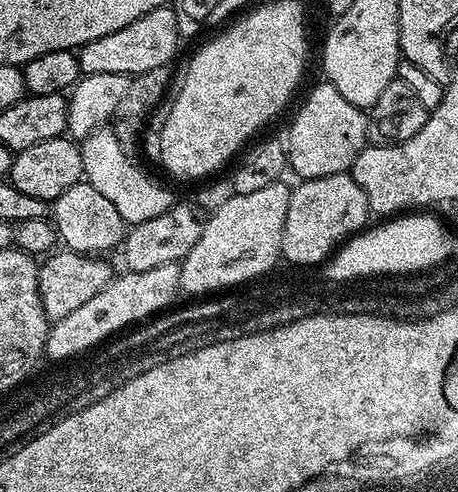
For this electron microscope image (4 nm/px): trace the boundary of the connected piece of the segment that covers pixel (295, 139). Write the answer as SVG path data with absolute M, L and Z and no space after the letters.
M328 80L322 81L322 86L317 86L305 98L305 103L297 110L293 123L289 126L289 138L287 137L287 166L294 170L298 179L318 178L319 176L331 176L332 174L344 174L352 171L353 162L359 156L359 152L367 145L369 123L364 109L351 100L339 96L339 92Z

